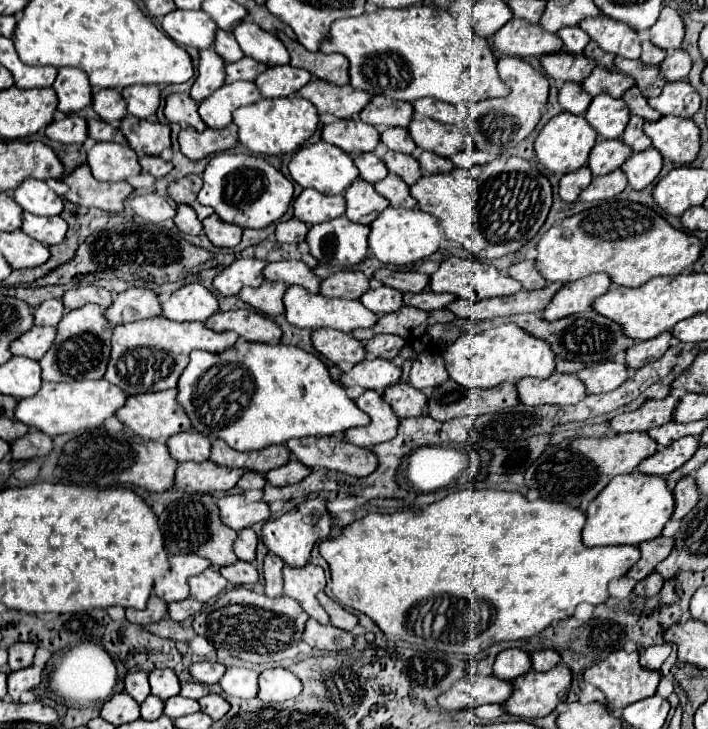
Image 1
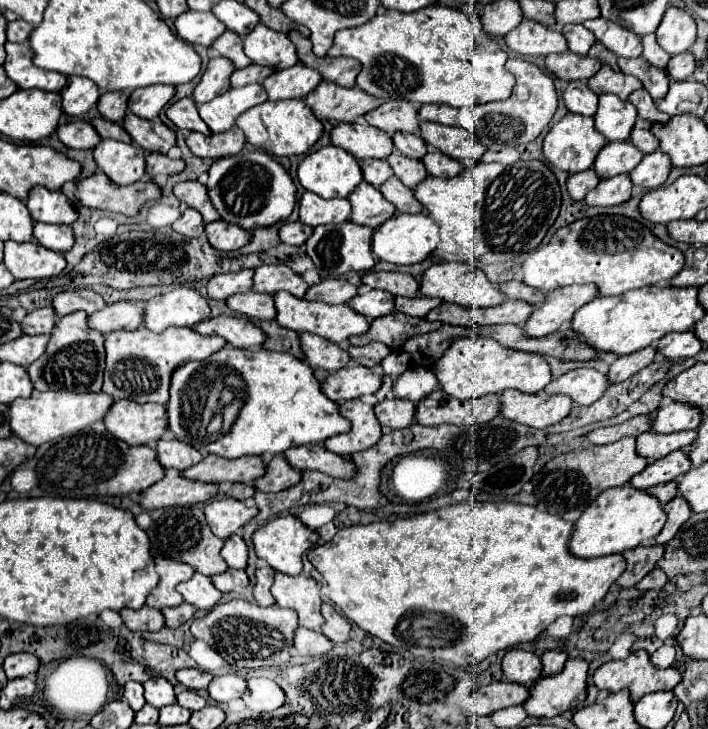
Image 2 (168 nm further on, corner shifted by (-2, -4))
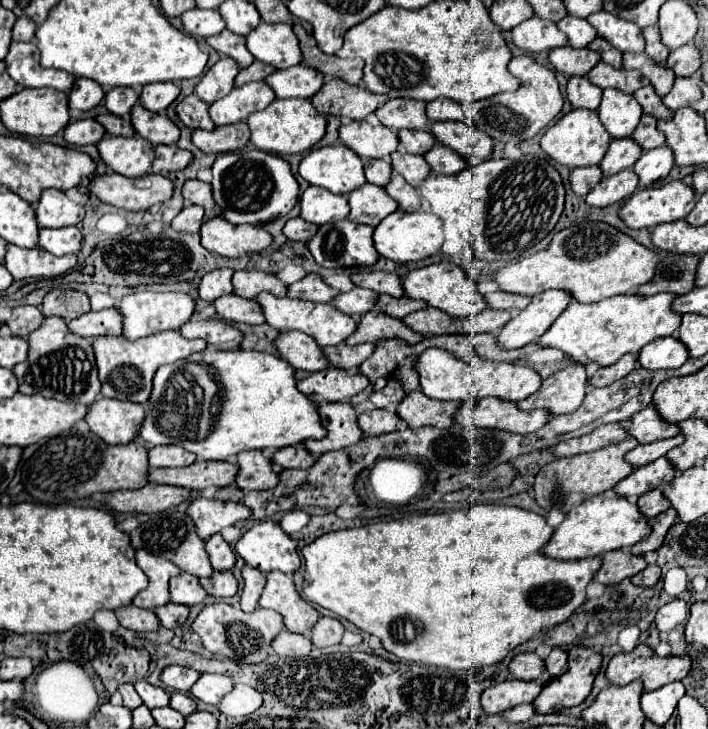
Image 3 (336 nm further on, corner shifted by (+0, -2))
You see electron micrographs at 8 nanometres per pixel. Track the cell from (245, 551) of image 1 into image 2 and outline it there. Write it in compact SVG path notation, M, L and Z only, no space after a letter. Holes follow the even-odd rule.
M231 535L225 539L221 557L231 569L245 569L247 567L247 545L239 535Z

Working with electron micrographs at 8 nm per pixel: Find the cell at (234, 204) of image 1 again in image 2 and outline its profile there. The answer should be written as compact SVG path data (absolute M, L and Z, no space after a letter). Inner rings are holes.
M247 151L217 159L209 169L207 189L221 219L249 231L285 221L293 213L297 193L291 175L265 151Z

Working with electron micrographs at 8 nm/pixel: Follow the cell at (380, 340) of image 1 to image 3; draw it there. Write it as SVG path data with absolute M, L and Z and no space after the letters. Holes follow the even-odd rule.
M339 343L333 347L323 347L323 353L327 355L331 367L353 369L375 353L375 343L361 343L355 347L349 347L347 343Z

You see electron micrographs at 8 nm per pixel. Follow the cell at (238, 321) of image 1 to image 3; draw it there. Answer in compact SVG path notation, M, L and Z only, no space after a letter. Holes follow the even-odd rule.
M209 319L209 321L189 321L181 329L181 335L187 339L205 339L209 345L215 345L217 349L239 349L243 341L243 333L233 327L227 321L221 319Z

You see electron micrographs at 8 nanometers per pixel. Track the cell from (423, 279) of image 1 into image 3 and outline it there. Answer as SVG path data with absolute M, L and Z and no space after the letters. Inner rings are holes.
M365 271L365 273L353 273L351 281L357 287L365 287L365 289L373 289L377 293L387 293L393 297L401 297L403 285L401 285L401 277L397 273L387 273L387 271Z

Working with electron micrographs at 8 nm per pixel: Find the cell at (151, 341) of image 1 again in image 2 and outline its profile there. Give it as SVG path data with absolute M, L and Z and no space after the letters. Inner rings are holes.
M145 327L135 331L111 331L105 335L105 383L103 393L113 399L131 399L139 403L161 403L169 399L171 373L193 359L205 359L207 355L221 349L225 341L217 335L205 337L189 327L171 327L163 333L151 333Z

